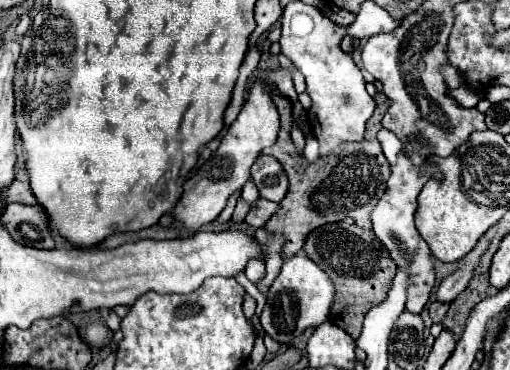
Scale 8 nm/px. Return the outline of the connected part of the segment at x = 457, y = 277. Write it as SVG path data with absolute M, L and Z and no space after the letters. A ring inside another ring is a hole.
M481 237L479 243L475 245L475 249L463 257L459 269L441 281L441 285L435 291L435 299L437 301L451 303L459 293L463 293L467 289L469 281L475 275L477 265L481 263L481 255L487 251L487 247L489 247L489 241L485 237Z

